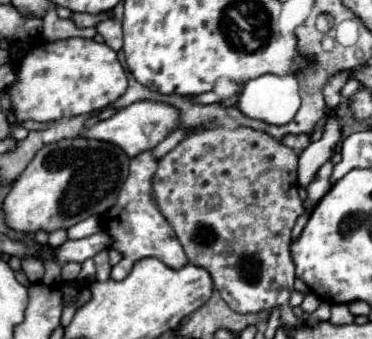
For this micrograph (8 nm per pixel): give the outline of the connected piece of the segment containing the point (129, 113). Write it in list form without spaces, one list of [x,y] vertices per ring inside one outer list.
[[[137,101],[125,109],[119,109],[113,117],[95,123],[91,129],[81,133],[81,137],[113,143],[121,147],[129,159],[133,159],[139,153],[151,151],[159,141],[163,141],[177,127],[177,121],[179,121],[179,111],[175,107],[157,101]]]

